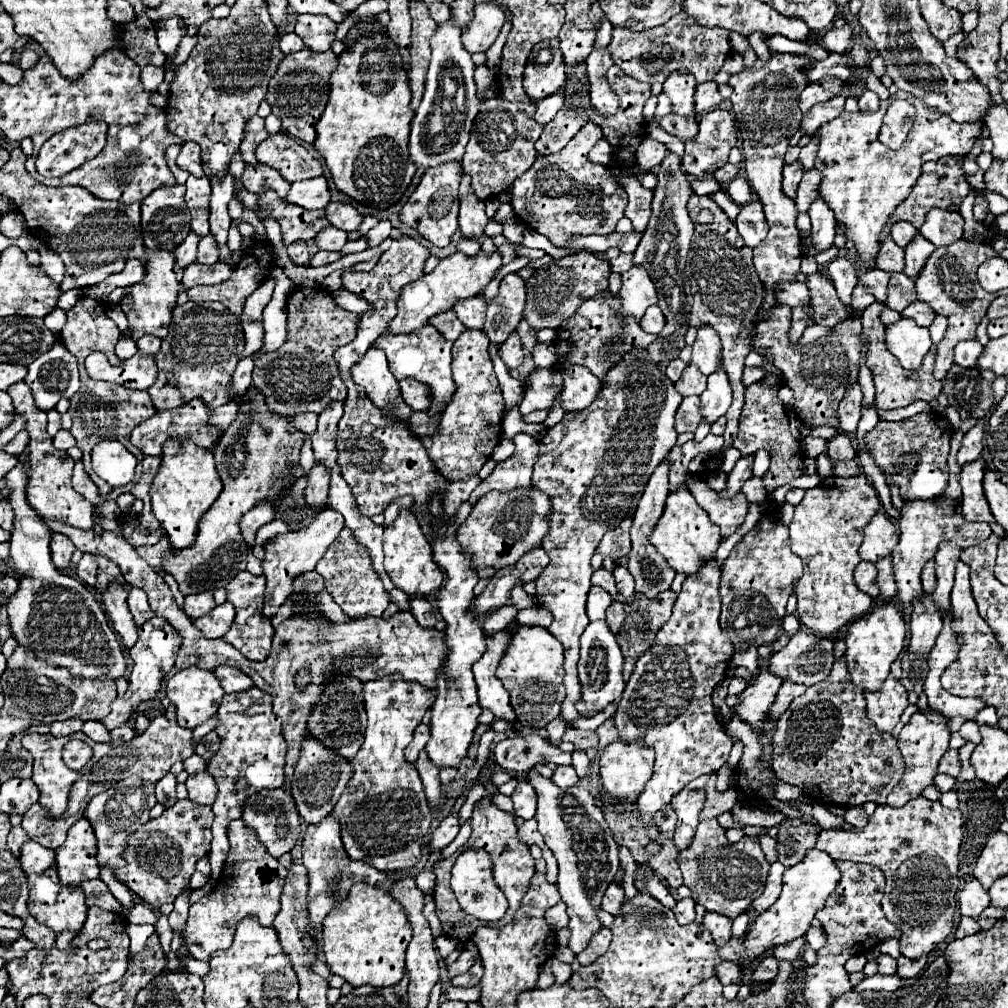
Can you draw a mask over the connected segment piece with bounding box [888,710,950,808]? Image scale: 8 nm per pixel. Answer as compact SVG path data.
M934 710L916 712L910 718L910 722L902 728L902 732L898 736L898 746L904 756L904 762L906 762L906 772L904 772L900 784L888 796L890 806L898 808L898 806L918 798L922 794L922 790L934 782L934 776L938 774L938 762L940 762L942 754L948 750L948 740L950 740L950 732L946 728L946 718L936 714Z

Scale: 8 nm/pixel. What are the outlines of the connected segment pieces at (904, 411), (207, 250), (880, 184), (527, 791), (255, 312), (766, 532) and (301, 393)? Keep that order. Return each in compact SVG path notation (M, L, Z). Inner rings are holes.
M916 401L907 407L896 410L884 411L876 408L876 411L878 416L880 416L880 418L884 418L884 420L904 420L918 413L931 412L932 408L926 401Z
M208 232L200 240L200 244L198 244L198 258L196 260L202 262L202 264L214 264L214 262L220 260L220 250L216 246L216 240L214 240L212 232Z
M902 90L890 96L890 100L882 102L878 112L844 112L838 118L822 124L822 128L816 132L820 136L820 148L814 168L822 172L820 192L826 196L836 220L846 226L846 238L854 242L858 260L868 268L876 266L880 234L894 208L906 200L916 184L920 166L928 160L938 160L940 156L968 154L982 130L982 124L954 124L948 116L942 116L942 112L930 112L920 100L914 100L914 96ZM894 98L906 98L916 106L916 120L908 132L908 138L898 150L890 150L878 140L882 118L890 100Z
M520 780L514 794L512 794L512 802L514 802L514 814L524 818L524 820L530 820L534 818L536 814L536 792L532 788L530 782L524 782Z
M268 278L246 300L246 306L242 312L244 318L240 318L242 328L244 328L244 336L246 336L246 350L242 352L242 356L246 356L246 354L250 354L262 346L262 310L270 302L272 290L274 290L274 280Z
M776 510L764 514L760 524L760 528L750 530L738 542L722 566L720 628L732 640L734 650L772 644L778 638L788 596L794 592L798 576L802 576L804 568L802 558L796 556L790 548L788 528L776 518Z
M322 286L316 288L294 288L294 292L290 294L288 302L286 302L286 312L288 312L288 338L286 344L280 350L274 352L266 352L256 360L254 372L252 372L252 384L256 388L262 388L262 392L266 394L266 402L270 404L272 412L280 412L286 416L296 416L300 412L316 412L320 414L326 406L340 402L344 404L346 400L346 386L340 378L340 372L336 368L334 362L334 348L348 344L350 340L354 340L354 332L358 326L358 314L348 312L344 308L340 308L328 290L324 290Z

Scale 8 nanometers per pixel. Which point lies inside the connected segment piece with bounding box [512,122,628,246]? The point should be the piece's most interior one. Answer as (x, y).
(562, 194)

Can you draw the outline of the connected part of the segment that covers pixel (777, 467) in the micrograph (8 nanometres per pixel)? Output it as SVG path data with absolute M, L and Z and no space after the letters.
M754 382L746 388L746 402L744 402L742 416L740 416L740 428L734 438L734 448L738 448L746 456L760 448L770 452L770 468L762 476L764 488L768 492L774 492L776 488L796 480L800 476L800 462L802 462L800 442L790 434L788 416L784 412L784 406L780 404L776 392L778 392L776 388L770 388L762 382Z

